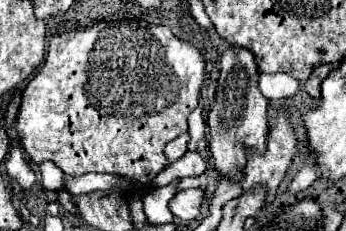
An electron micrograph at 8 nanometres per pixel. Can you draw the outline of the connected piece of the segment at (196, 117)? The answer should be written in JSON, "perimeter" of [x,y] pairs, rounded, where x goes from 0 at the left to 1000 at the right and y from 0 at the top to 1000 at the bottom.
{"perimeter":[[[569,459],[569,476],[558,476],[546,494],[546,615],[540,615],[540,649],[569,658],[575,649],[575,606],[592,589],[592,528],[587,528],[587,468]]]}

